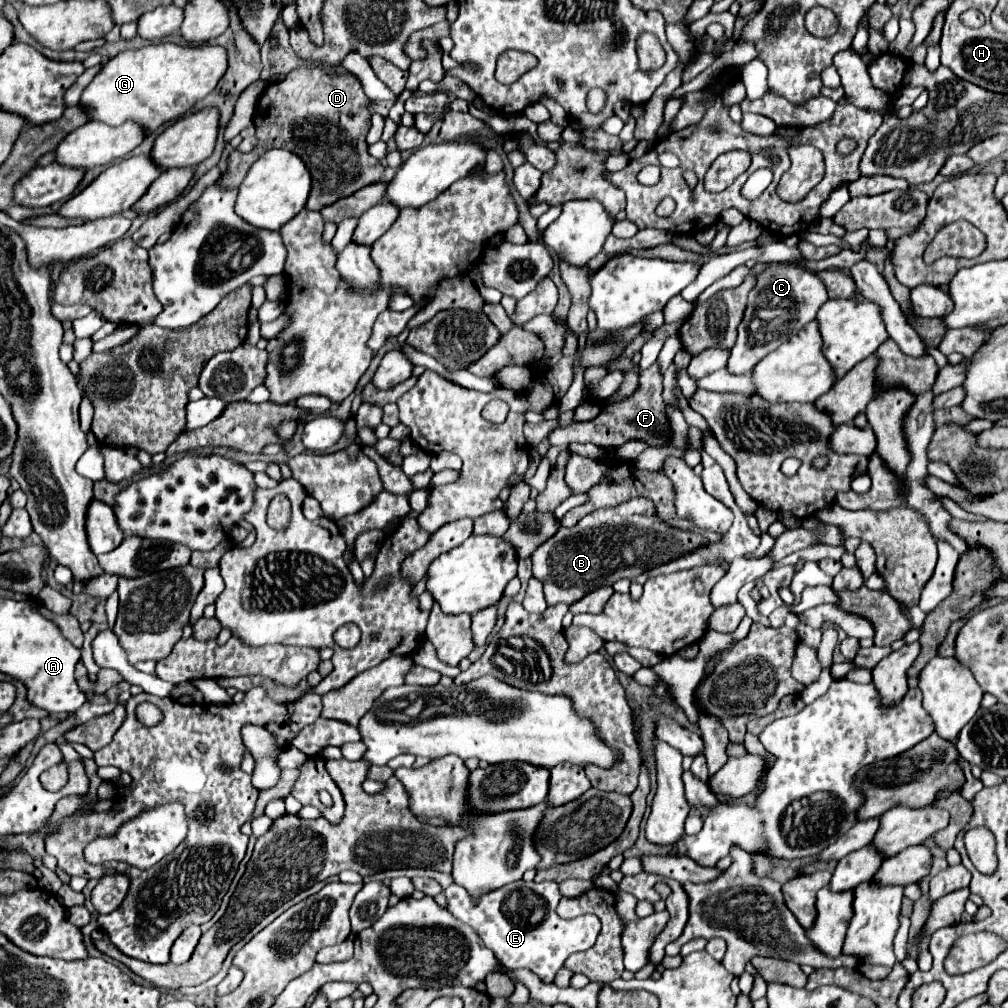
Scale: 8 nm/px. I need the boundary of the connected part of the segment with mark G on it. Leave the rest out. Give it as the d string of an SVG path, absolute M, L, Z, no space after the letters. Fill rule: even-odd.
M158 42L138 50L124 50L108 60L84 90L82 106L88 108L92 120L102 120L110 126L134 120L150 134L158 126L180 118L198 100L206 98L226 70L228 54L224 46L178 46L172 42Z

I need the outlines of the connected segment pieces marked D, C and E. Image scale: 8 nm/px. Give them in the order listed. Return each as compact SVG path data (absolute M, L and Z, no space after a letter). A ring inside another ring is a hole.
M306 64L294 68L282 82L268 84L264 94L260 96L260 102L258 102L258 108L254 114L258 146L248 154L232 152L230 160L228 160L228 172L222 176L220 184L228 186L228 188L240 186L246 172L258 160L258 156L262 156L266 150L272 150L272 148L286 148L286 150L298 154L306 162L306 166L312 174L312 192L310 192L310 198L306 204L308 210L322 210L324 206L330 206L336 200L346 198L346 196L358 192L360 188L378 182L384 168L382 168L380 160L372 158L366 152L368 150L366 134L370 130L370 116L372 116L368 110L370 102L372 100L364 94L360 80L354 78L352 74L328 74L320 66L306 66Z
M768 262L764 272L756 276L756 286L748 294L746 312L728 360L728 370L732 374L750 372L764 356L812 322L824 300L828 300L828 294L816 272L800 268L794 262Z
M510 882L486 896L480 896L478 902L472 902L468 890L458 884L448 886L444 894L448 898L448 910L478 932L500 964L510 970L526 968L544 984L552 984L558 970L564 966L564 960L574 952L588 950L600 932L600 920L596 916L564 920L556 914L556 906L562 898L558 882Z

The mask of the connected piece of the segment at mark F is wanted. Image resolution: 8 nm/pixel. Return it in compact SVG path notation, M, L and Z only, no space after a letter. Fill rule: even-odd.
M658 362L640 374L640 390L620 404L608 404L602 412L588 422L574 422L568 428L556 428L550 434L552 446L568 446L572 442L592 442L602 450L616 450L628 440L646 440L648 446L666 446L672 440L670 422L666 416L666 402L662 400L662 374Z

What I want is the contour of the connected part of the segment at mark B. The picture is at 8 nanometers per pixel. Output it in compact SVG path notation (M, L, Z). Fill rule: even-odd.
M636 496L634 500L626 500L624 504L618 504L614 508L600 508L588 516L584 516L576 526L572 528L560 528L552 540L544 542L534 554L532 554L532 570L534 570L534 578L542 582L544 586L544 596L548 606L554 604L574 604L576 600L580 600L582 596L586 596L588 592L592 592L594 588L600 586L612 586L616 580L620 578L636 578L652 568L658 568L662 564L668 564L684 554L690 554L702 546L708 546L710 542L690 530L680 530L680 528L672 528L670 524L664 524L664 520L660 520L656 516L656 508L648 498Z

